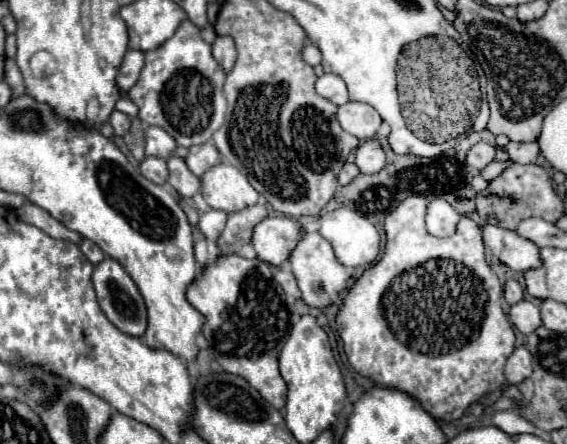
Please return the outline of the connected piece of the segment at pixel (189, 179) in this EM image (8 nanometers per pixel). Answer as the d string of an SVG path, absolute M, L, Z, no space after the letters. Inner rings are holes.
M179 157L167 159L167 169L169 169L167 185L173 187L181 197L193 197L201 189L201 181L193 173L189 173L183 159Z

